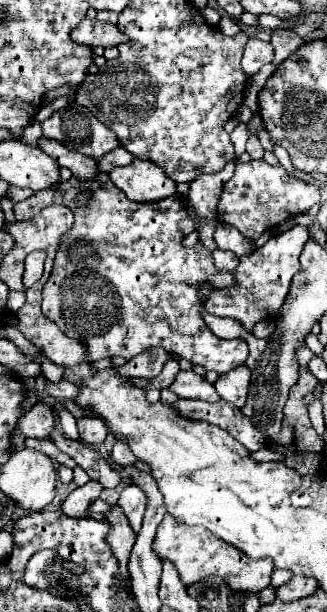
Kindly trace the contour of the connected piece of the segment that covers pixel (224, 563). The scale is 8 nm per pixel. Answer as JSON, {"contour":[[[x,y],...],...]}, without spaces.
{"contour":[[[169,513],[165,515],[163,523],[157,529],[153,547],[159,557],[171,559],[171,563],[175,563],[185,585],[205,579],[209,575],[217,575],[225,579],[233,591],[259,593],[261,589],[271,585],[271,573],[275,569],[271,559],[267,557],[247,559],[247,555],[243,555],[241,551],[235,551],[235,547],[227,547],[227,543],[211,535],[211,531],[203,531],[203,527],[183,527],[181,523],[175,523],[175,517]]]}

